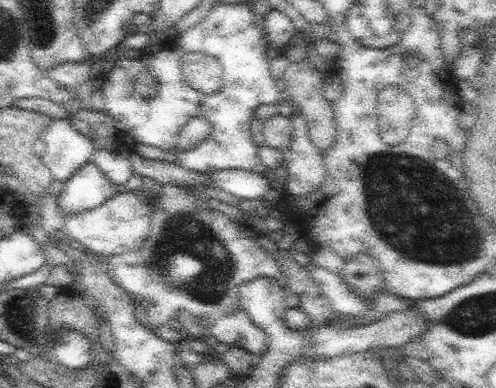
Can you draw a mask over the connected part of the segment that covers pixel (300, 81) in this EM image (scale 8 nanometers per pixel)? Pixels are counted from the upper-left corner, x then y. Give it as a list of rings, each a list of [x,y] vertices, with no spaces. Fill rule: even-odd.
[[[303,59],[302,62],[289,63],[282,81],[282,88],[285,90],[286,97],[294,106],[298,106],[299,111],[306,117],[311,141],[321,154],[326,154],[330,150],[337,134],[337,121],[332,102],[324,96],[325,89],[323,86],[328,76],[329,74],[317,71],[308,63],[308,60]]]

